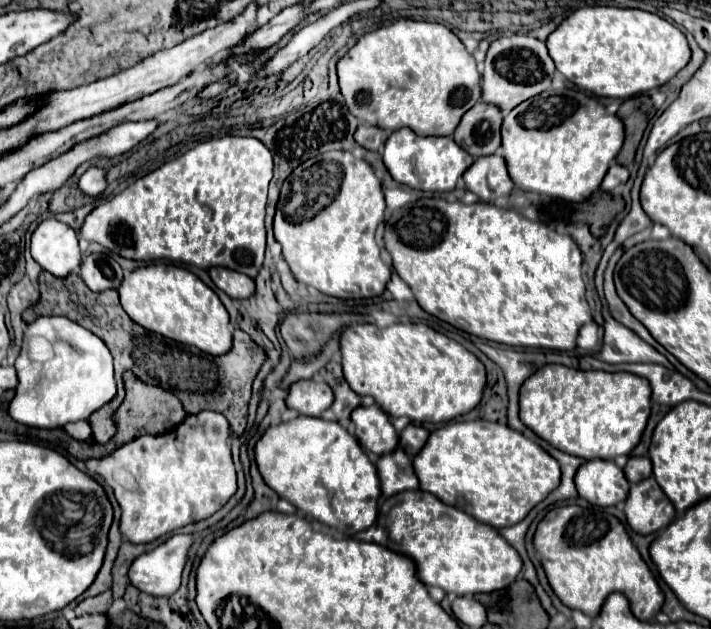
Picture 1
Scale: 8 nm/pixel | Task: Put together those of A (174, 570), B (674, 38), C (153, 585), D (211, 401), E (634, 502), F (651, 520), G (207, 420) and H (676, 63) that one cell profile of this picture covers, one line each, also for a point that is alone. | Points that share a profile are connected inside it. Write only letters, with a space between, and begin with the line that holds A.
A C
B H
D
E F
G

